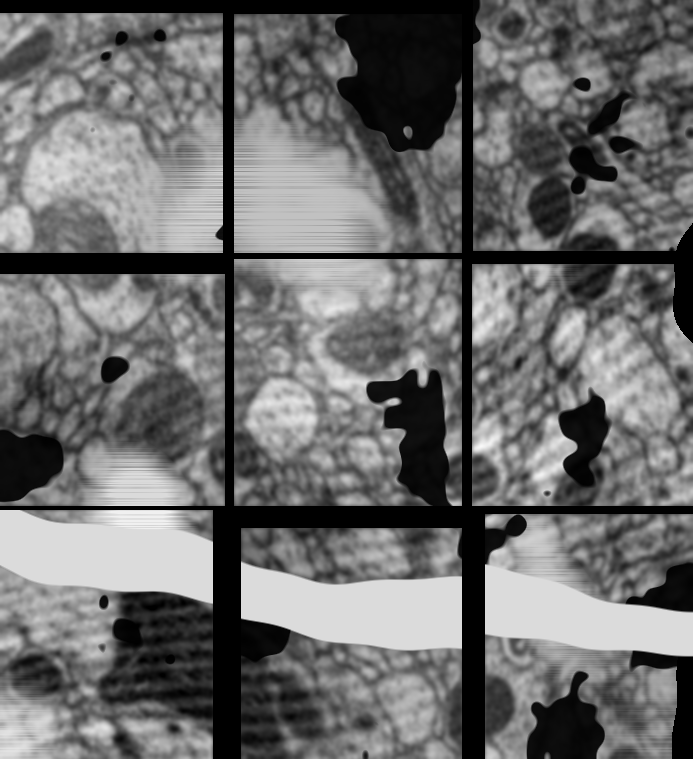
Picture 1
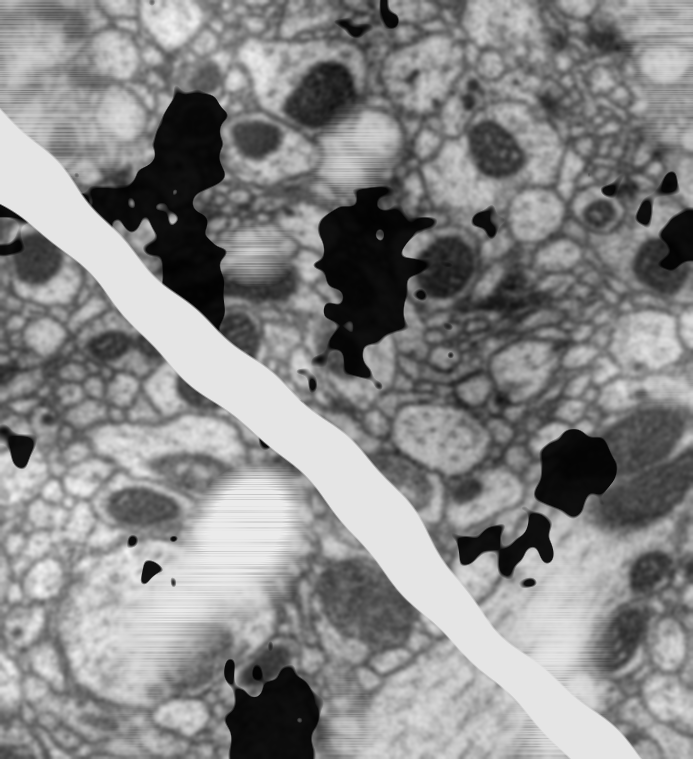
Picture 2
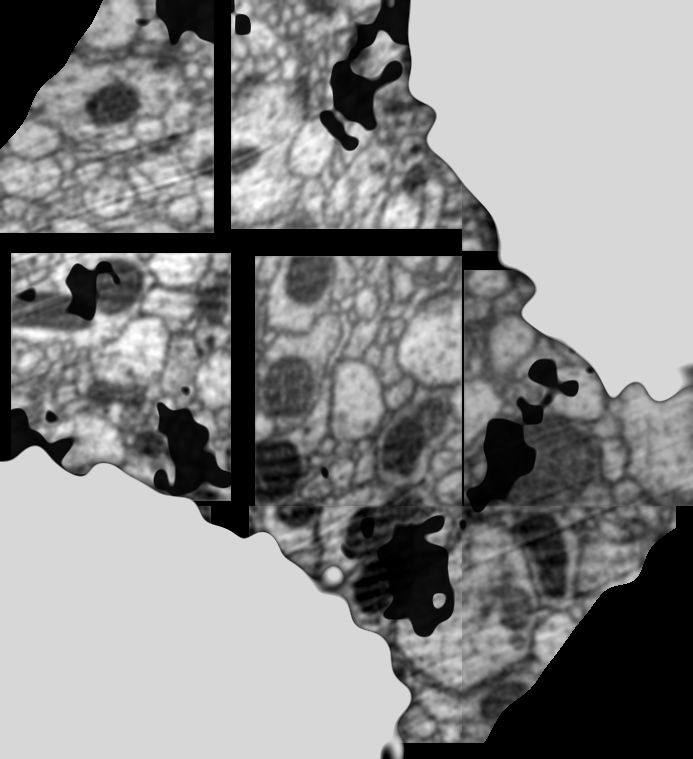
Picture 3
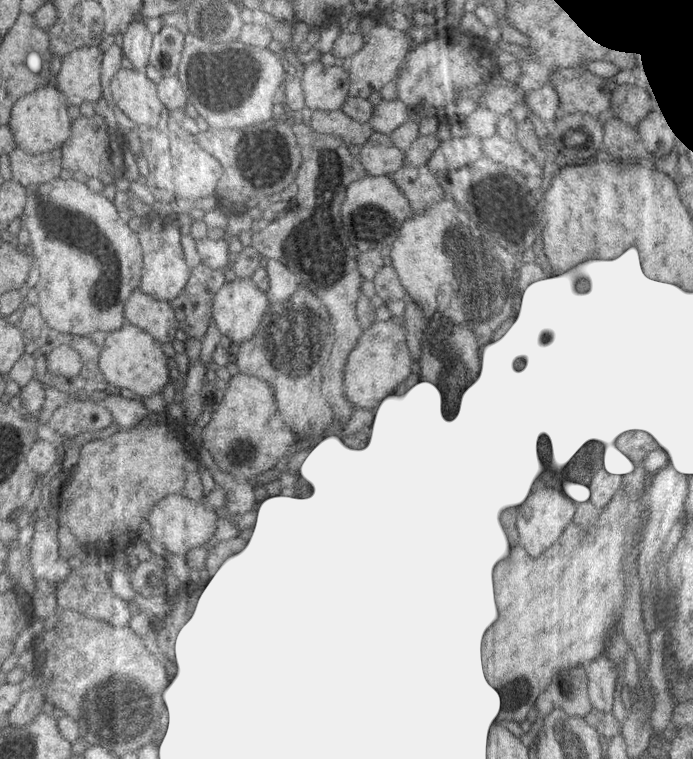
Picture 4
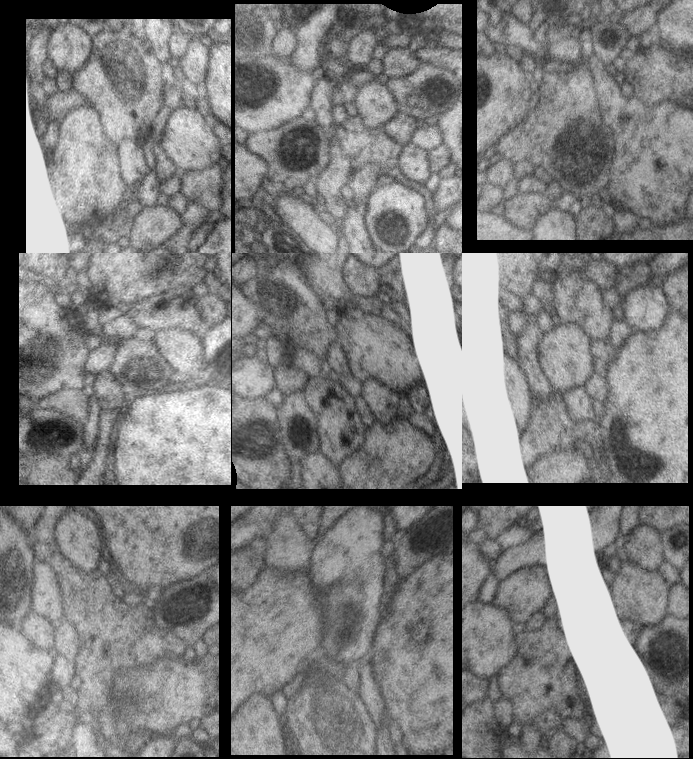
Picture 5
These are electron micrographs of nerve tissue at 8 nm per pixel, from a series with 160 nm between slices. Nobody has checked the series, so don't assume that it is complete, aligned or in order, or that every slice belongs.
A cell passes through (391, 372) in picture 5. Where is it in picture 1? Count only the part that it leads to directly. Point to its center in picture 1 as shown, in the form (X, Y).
(564, 342)

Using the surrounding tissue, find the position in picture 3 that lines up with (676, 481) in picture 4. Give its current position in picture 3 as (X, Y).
(682, 500)

